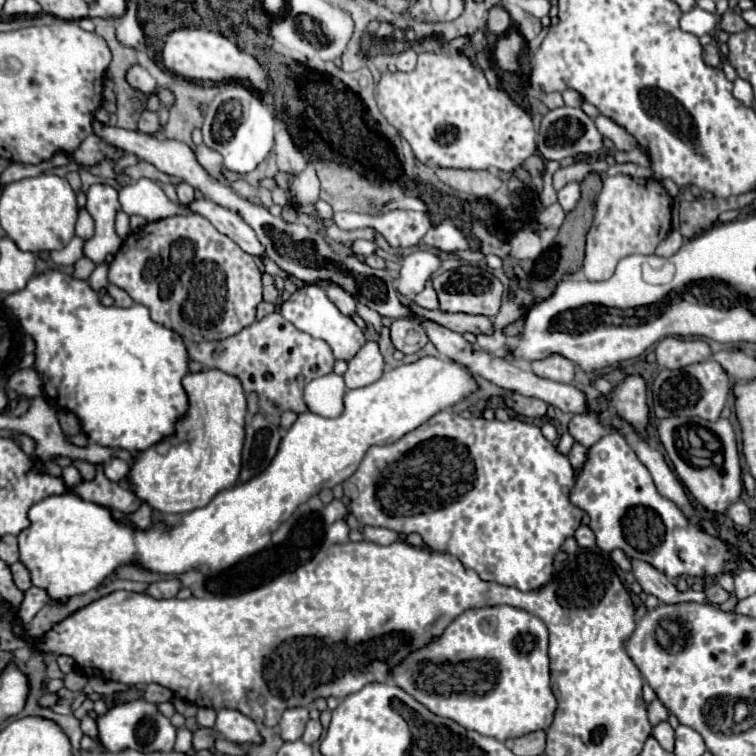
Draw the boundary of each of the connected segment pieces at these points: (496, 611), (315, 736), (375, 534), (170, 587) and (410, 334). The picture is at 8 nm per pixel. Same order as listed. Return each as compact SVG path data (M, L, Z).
M507 605L483 607L459 615L445 629L441 639L435 639L429 647L409 655L409 659L405 659L405 663L393 671L393 681L435 715L449 717L463 727L499 741L547 729L557 707L549 685L547 627L541 623L541 619L529 615L527 611Z
M311 719L311 721L307 723L307 729L305 729L305 733L303 733L301 741L305 741L307 745L313 745L313 743L317 743L317 741L319 741L321 733L323 733L321 721L313 721L313 719Z
M363 527L363 537L377 545L391 545L399 539L399 535L395 531L385 529L385 527Z
M167 579L167 581L157 581L153 585L147 587L147 595L149 597L155 597L155 599L169 599L169 597L175 597L177 591L179 591L179 579Z
M397 319L391 325L391 343L395 349L403 351L405 355L417 353L419 349L425 347L427 343L427 335L423 331L423 327L417 321L411 319Z

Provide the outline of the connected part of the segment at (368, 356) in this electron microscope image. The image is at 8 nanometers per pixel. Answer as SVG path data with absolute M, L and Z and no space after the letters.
M367 339L367 343L359 349L359 353L349 361L349 369L345 371L343 379L349 389L357 389L377 381L383 369L385 363L379 351L379 343L375 339Z

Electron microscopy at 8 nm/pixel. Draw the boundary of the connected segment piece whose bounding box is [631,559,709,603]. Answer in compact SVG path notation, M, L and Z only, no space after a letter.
M635 559L631 563L633 563L633 575L643 587L643 591L647 595L655 595L661 603L709 603L705 591L695 591L695 589L679 591L673 581L669 581L665 575L661 575L661 571L651 567L649 563L641 563Z

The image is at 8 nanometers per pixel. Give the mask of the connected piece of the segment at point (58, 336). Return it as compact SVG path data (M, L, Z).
M47 269L45 273L35 275L35 277L27 283L27 287L25 287L23 291L17 291L17 293L7 295L7 297L5 297L5 305L7 305L7 307L13 311L13 315L19 319L23 331L25 331L27 335L31 335L33 341L35 341L35 365L33 365L33 367L35 367L37 375L39 375L41 381L43 381L43 391L45 391L45 395L47 395L57 407L75 413L77 419L81 421L83 433L85 433L91 441L95 441L95 443L99 443L99 445L105 445L105 447L119 447L119 449L127 449L127 451L143 451L143 449L159 443L163 437L167 437L167 435L173 433L173 423L185 413L185 407L187 407L187 395L185 395L185 389L181 387L181 379L183 379L185 373L189 371L189 369L187 369L187 361L189 361L189 359L187 359L187 351L185 351L183 339L181 339L175 331L171 331L171 329L167 329L167 327L155 323L155 321L149 317L149 311L147 311L143 305L131 305L131 307L127 307L127 309L115 307L115 305L105 307L105 305L101 303L99 293L93 291L87 281L75 279L73 275L63 273L61 269Z

